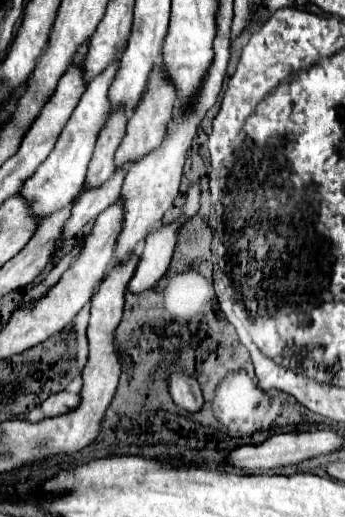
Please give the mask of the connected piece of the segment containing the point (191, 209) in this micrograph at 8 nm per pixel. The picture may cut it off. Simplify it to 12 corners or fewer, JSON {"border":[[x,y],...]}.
{"border":[[193,184],[187,192],[183,208],[185,218],[199,210],[199,186]]}

